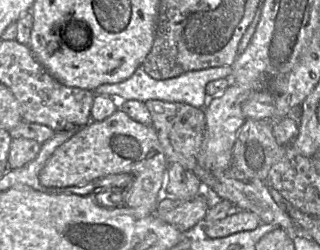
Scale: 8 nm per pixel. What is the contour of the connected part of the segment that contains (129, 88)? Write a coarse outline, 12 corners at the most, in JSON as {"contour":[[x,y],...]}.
{"contour":[[232,66],[155,80],[142,67],[94,95],[160,100],[204,108],[206,85],[230,78]]}

